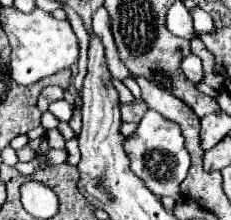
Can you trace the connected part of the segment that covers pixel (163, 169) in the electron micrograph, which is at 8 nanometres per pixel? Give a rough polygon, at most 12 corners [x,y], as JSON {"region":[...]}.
{"region":[[147,111],[123,143],[155,197],[181,199],[191,157],[179,127]]}

